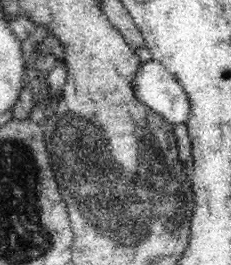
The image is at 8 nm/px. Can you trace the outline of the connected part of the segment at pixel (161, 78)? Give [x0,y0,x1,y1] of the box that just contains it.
[133,59,191,125]

